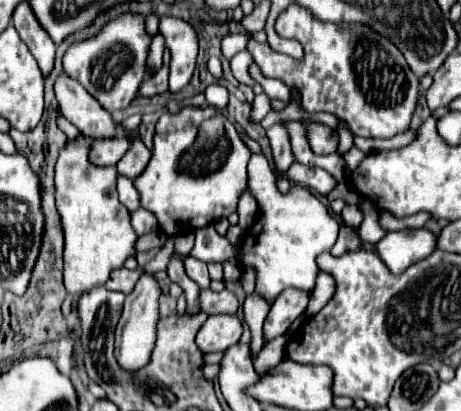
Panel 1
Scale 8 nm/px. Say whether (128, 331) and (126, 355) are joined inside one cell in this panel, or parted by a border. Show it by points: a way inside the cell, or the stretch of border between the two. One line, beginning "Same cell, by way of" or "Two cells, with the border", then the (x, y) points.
Same cell, by way of (129, 343)

